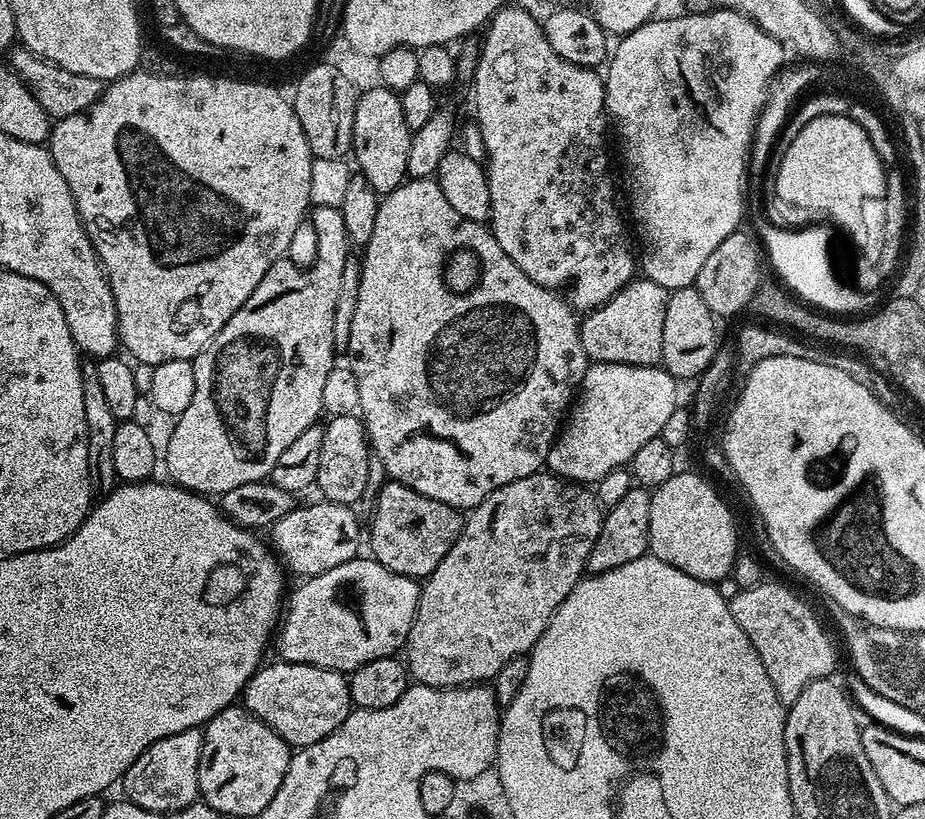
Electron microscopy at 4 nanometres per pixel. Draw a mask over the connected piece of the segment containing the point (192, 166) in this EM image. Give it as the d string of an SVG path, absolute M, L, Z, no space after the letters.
M130 72L119 80L111 81L94 103L84 112L70 118L62 118L51 125L46 141L54 166L66 178L70 194L76 203L80 220L84 223L96 257L108 275L108 288L112 291L112 301L116 307L120 344L129 352L136 364L158 365L171 359L195 361L197 354L208 347L218 330L234 318L234 314L258 290L258 282L266 278L266 270L274 266L285 255L292 244L300 223L305 223L310 212L310 166L312 151L302 134L302 122L298 122L289 97L283 96L268 84L255 84L252 80L227 80L224 76L186 76L173 74L163 76L141 72Z

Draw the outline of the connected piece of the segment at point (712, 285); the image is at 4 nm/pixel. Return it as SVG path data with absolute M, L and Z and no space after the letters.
M738 230L727 236L716 247L714 254L706 258L702 270L694 273L694 287L700 291L706 306L710 306L717 318L736 316L743 308L745 311L751 305L754 294L762 287L760 258L762 262L762 252L757 241L752 236L748 237L744 230Z

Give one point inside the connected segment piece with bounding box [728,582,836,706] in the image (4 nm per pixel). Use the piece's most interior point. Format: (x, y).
(793, 646)

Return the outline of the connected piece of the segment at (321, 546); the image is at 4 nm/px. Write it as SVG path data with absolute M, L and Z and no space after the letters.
M321 499L320 504L298 506L272 525L270 529L271 547L282 561L283 567L296 578L307 578L326 574L342 562L350 562L361 555L360 520L346 504L331 504Z

